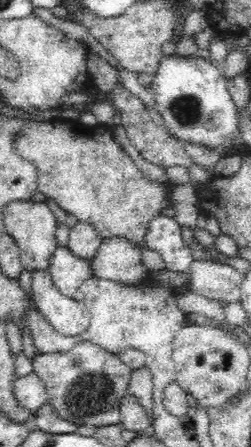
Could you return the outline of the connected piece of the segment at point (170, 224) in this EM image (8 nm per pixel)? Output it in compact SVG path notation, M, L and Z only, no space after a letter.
M159 213L151 219L143 245L159 251L165 259L167 269L173 273L189 273L191 263L195 261L191 257L193 253L191 253L189 245L183 239L181 225L173 217L163 215L163 213Z

